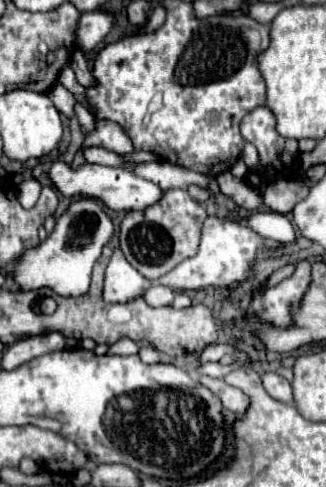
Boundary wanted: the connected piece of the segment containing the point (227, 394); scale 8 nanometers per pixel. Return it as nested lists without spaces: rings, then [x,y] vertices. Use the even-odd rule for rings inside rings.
[[[201,376],[199,382],[203,386],[207,386],[209,390],[213,390],[223,406],[229,410],[229,412],[235,412],[235,414],[245,414],[247,408],[249,408],[249,396],[243,394],[239,388],[235,386],[229,386],[225,380],[217,380],[217,378],[209,378],[209,376]]]

